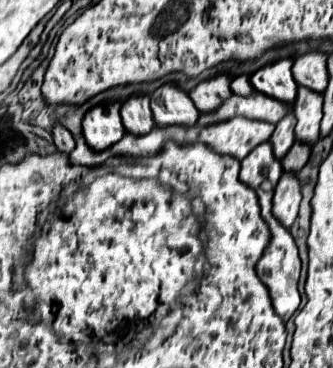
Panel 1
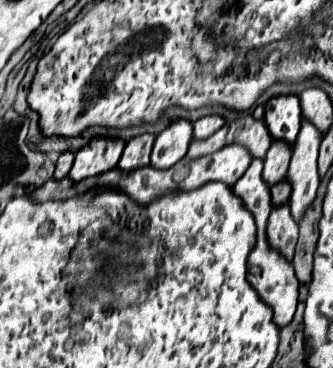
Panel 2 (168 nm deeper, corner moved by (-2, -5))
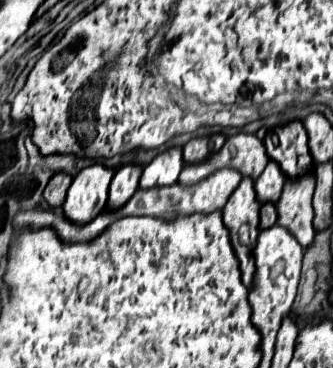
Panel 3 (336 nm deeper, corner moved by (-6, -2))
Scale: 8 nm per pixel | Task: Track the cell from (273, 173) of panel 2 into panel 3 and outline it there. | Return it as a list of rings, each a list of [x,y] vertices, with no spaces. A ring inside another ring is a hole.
[[[268,163],[264,173],[254,181],[254,189],[256,189],[256,197],[260,203],[276,203],[280,193],[282,193],[282,187],[286,183],[286,177],[284,173],[280,171],[278,165],[272,165]]]

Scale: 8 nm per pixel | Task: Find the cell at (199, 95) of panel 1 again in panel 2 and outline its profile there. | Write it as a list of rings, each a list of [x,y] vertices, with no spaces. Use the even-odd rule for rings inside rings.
[[[210,114],[210,116],[202,116],[200,120],[194,122],[194,138],[208,138],[210,134],[214,134],[220,126],[224,124],[224,118],[218,114]]]

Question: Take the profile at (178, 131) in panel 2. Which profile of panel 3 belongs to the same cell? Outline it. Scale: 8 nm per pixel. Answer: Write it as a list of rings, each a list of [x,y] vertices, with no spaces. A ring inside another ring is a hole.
[[[174,147],[170,151],[160,153],[144,171],[140,177],[140,189],[152,189],[152,187],[168,187],[174,185],[180,169],[184,167],[182,161],[182,149]]]

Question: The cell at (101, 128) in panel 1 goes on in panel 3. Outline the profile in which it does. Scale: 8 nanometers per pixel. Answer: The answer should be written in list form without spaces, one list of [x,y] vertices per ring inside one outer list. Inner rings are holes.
[[[92,165],[84,171],[80,171],[70,189],[68,197],[62,205],[64,217],[76,221],[76,225],[84,225],[84,221],[92,221],[100,209],[106,207],[108,199],[108,185],[112,181],[114,171],[106,169],[102,165]]]

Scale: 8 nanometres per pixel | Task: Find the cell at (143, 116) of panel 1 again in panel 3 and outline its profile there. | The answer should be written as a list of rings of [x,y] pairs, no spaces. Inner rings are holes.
[[[124,165],[114,173],[110,191],[108,191],[106,209],[120,209],[120,205],[126,205],[130,201],[132,193],[136,193],[138,189],[140,173],[142,173],[142,167],[138,165]]]

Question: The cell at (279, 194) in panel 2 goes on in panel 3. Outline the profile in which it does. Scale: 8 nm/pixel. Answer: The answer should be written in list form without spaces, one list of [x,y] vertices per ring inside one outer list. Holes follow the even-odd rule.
[[[272,203],[260,207],[260,229],[268,229],[276,223],[276,207]]]

